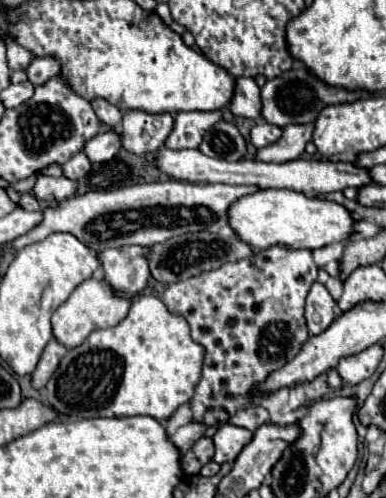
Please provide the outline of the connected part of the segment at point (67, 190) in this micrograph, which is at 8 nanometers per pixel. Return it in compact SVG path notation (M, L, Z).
M37 174L37 182L35 182L33 192L35 192L37 200L63 202L65 198L69 198L77 192L77 182L69 180L65 176L53 178L53 176L47 176L47 174Z

